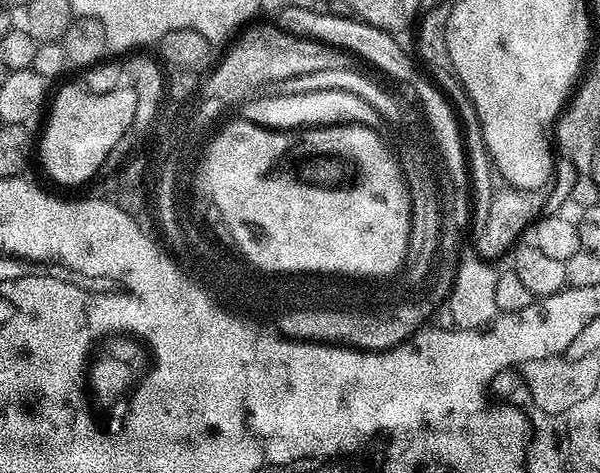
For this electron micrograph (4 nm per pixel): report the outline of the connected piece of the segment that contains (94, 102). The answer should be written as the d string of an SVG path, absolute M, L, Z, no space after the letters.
M119 85L117 88L115 88L112 92L106 92L106 93L96 93L92 92L87 89L83 89L81 86L77 87L66 87L63 89L62 92L59 93L58 96L49 104L50 107L50 120L46 123L46 132L42 135L42 163L44 166L46 166L45 174L49 176L51 180L55 183L61 183L65 185L67 188L74 189L77 188L79 185L78 183L86 183L89 181L90 178L93 177L94 174L97 173L98 170L102 167L102 162L105 161L106 158L109 157L110 154L114 151L114 146L117 145L118 142L121 141L122 138L125 137L126 133L128 135L128 132L131 130L131 127L133 125L133 117L135 116L136 112L136 93L134 92L134 89L130 85Z

